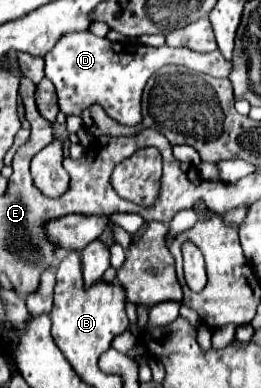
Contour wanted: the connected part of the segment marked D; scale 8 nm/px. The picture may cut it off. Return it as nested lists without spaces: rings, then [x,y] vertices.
[[[92,32],[66,34],[58,44],[44,56],[46,60],[46,78],[56,86],[56,96],[60,110],[64,114],[80,114],[92,102],[98,102],[106,114],[122,126],[138,126],[142,122],[142,90],[146,80],[166,64],[186,66],[194,72],[202,72],[214,78],[228,78],[232,64],[216,50],[210,54],[198,54],[188,48],[170,48],[170,46],[144,46],[134,42],[110,42],[108,38],[98,38]]]

